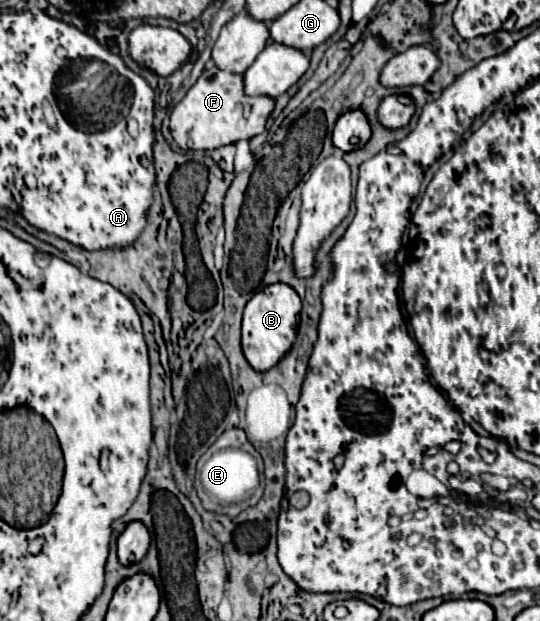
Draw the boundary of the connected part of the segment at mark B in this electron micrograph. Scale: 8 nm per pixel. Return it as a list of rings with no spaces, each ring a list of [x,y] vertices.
[[[275,283],[261,289],[245,305],[241,325],[241,347],[243,355],[255,371],[269,371],[289,351],[295,341],[295,321],[301,311],[299,295],[285,283]]]

